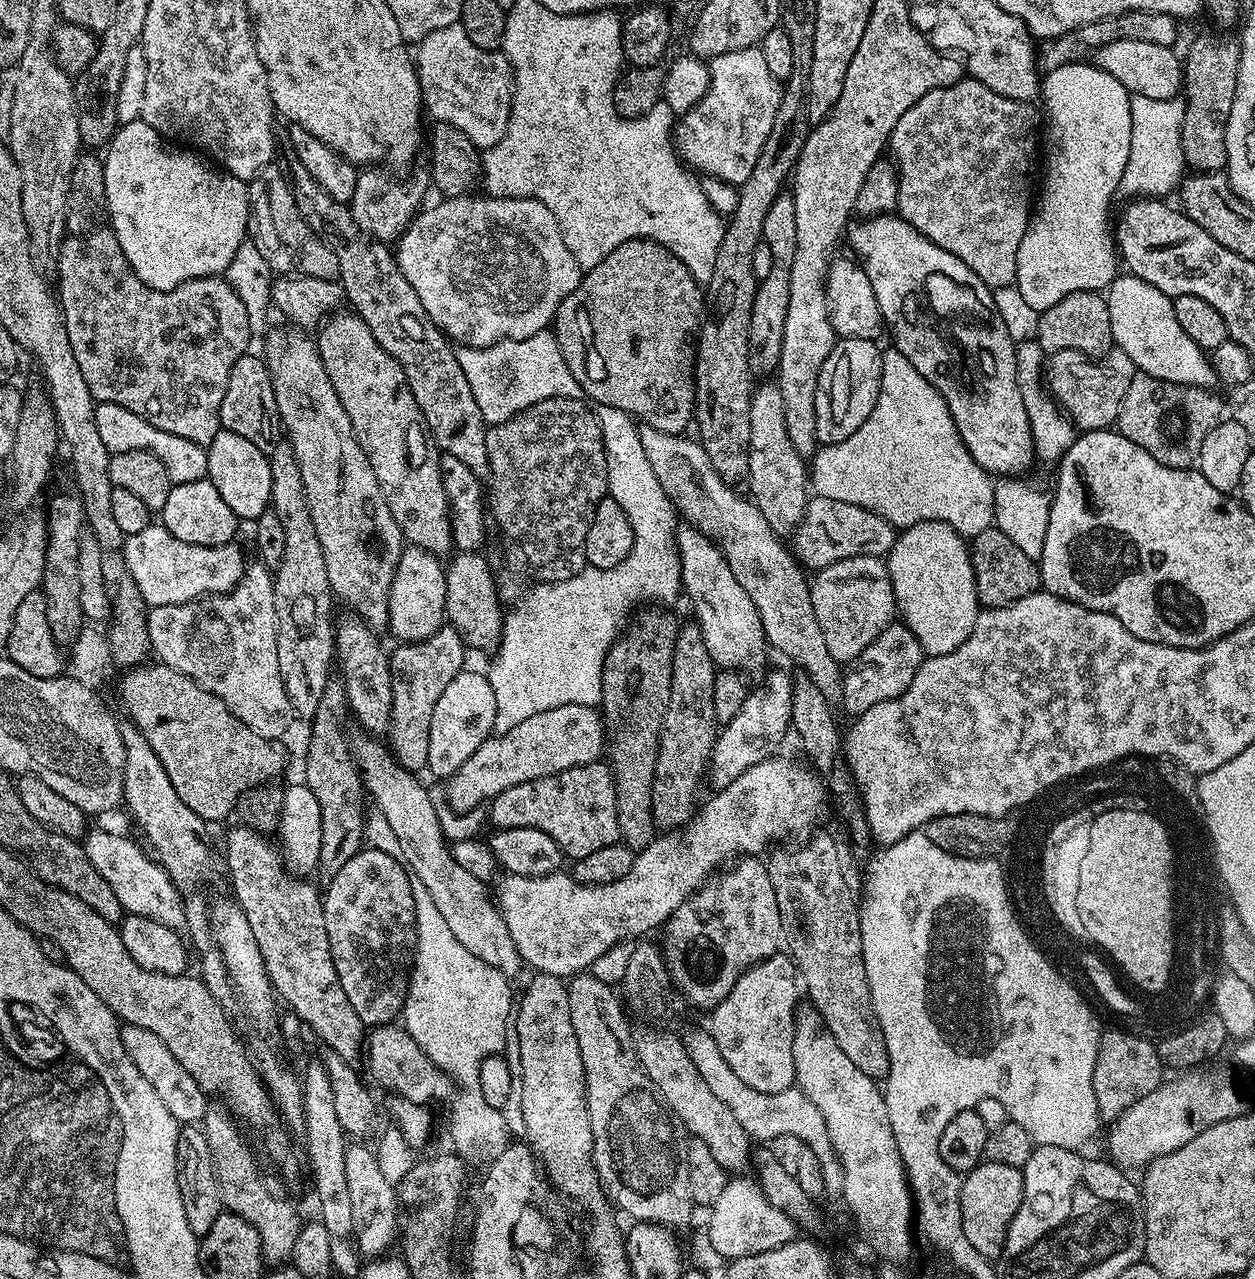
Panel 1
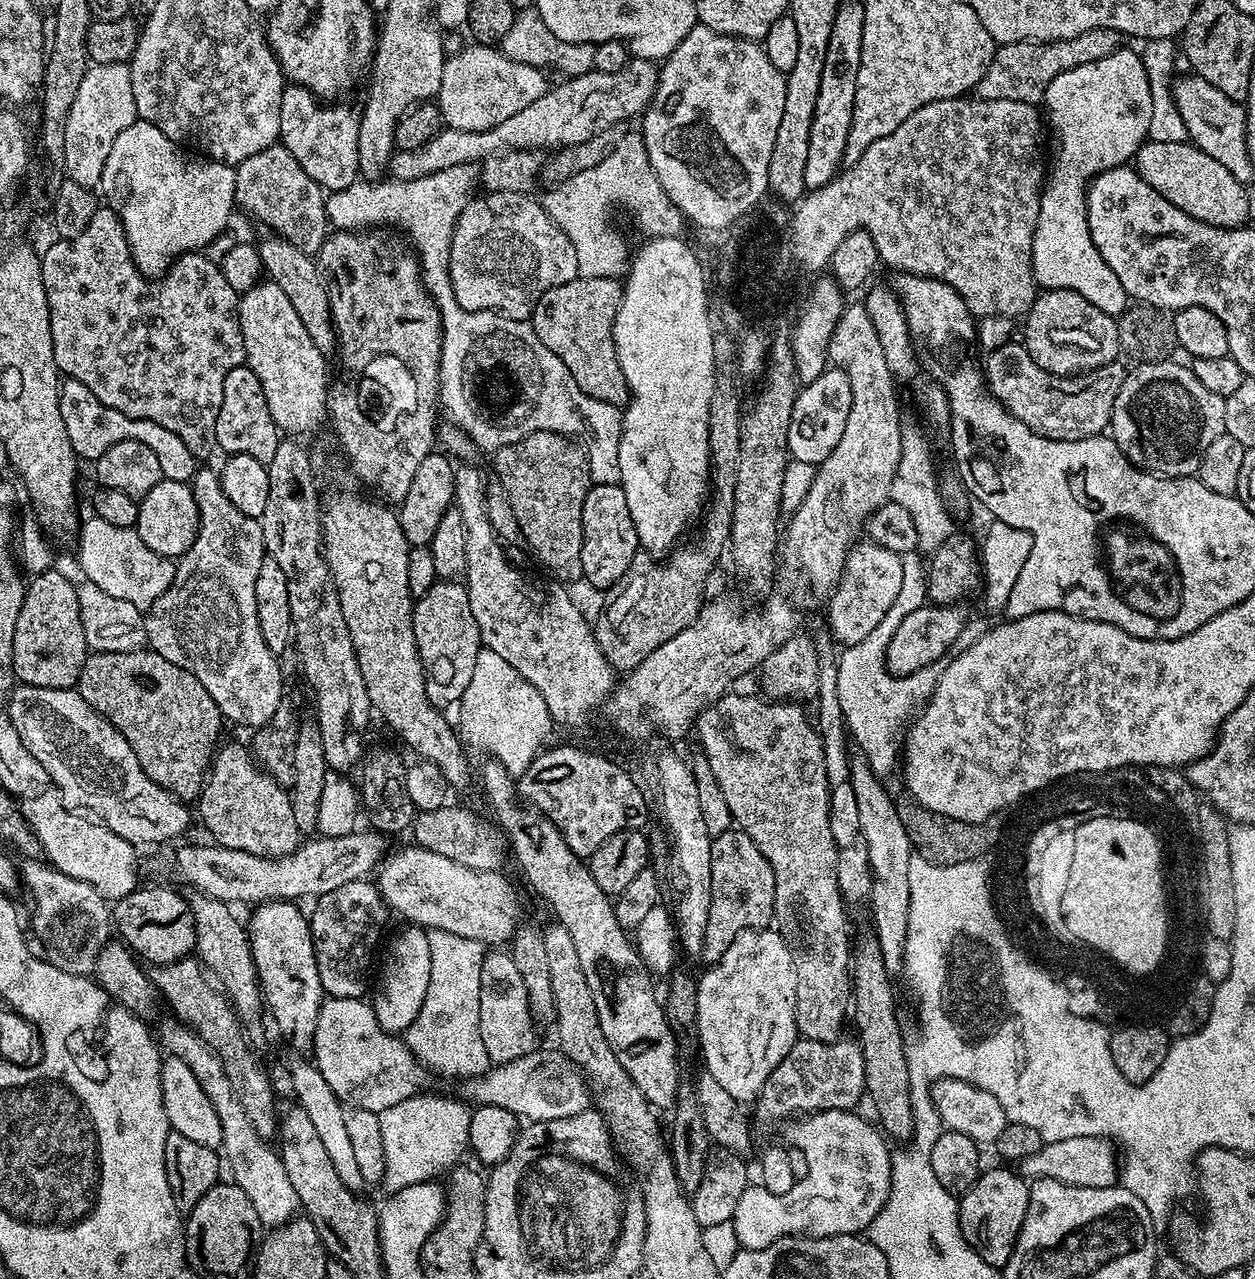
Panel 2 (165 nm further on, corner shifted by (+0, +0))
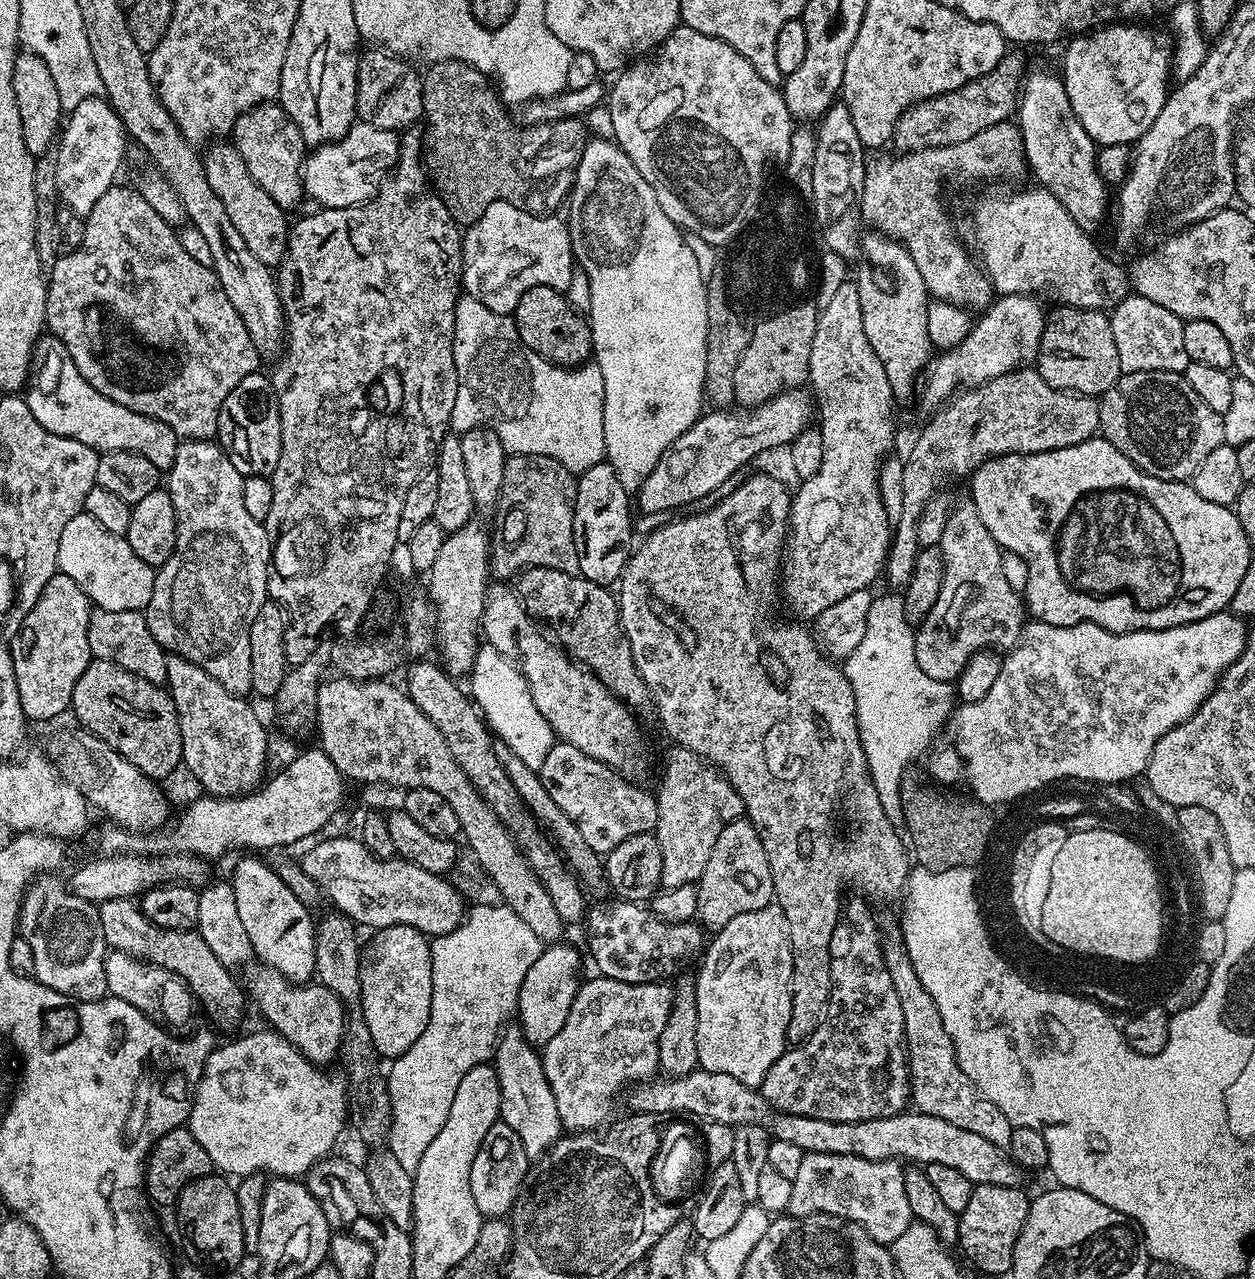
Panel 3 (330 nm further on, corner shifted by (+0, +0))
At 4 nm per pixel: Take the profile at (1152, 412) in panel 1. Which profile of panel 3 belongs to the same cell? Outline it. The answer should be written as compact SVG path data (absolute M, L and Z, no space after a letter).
M1126 372L1120 375L1118 382L1114 382L1114 386L1110 386L1110 390L1106 390L1103 396L1099 397L1100 402L1100 432L1103 439L1109 440L1118 450L1122 450L1122 454L1126 454L1126 458L1130 458L1130 462L1138 465L1142 471L1151 476L1157 476L1163 480L1187 481L1198 470L1198 466L1202 466L1202 458L1206 458L1206 454L1210 454L1210 450L1214 450L1217 446L1224 443L1224 418L1219 416L1214 410L1210 410L1210 406L1206 406L1206 402L1202 402L1202 398L1198 398L1198 394L1194 394L1190 382L1186 382L1186 378L1179 372Z

